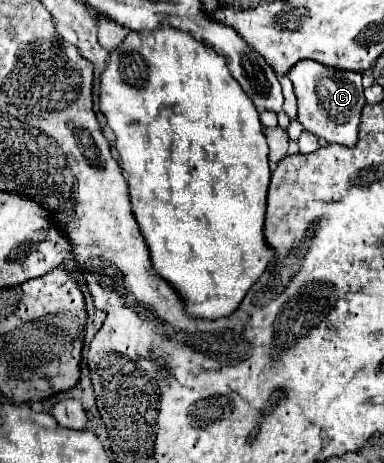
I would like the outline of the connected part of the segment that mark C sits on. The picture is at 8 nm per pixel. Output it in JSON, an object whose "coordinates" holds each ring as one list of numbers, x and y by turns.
{"coordinates":[[301,60,287,74,293,82,297,106,299,106,299,122,303,128,325,142,337,142,343,146,353,146,357,140,357,130,361,122,361,110,365,106,361,72,347,72,323,66,313,60]]}

